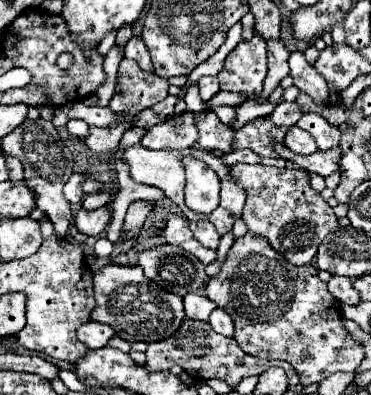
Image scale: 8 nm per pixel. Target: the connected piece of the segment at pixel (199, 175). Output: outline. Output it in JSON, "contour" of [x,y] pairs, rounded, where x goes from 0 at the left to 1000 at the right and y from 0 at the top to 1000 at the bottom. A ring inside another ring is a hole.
{"contour":[[[501,397],[501,519],[523,539],[561,544],[588,524],[593,453],[588,443],[544,408]]]}

